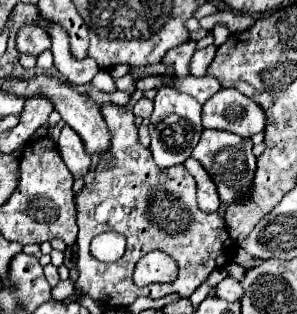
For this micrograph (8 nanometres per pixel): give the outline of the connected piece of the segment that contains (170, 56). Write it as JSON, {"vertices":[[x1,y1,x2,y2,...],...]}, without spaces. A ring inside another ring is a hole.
{"vertices":[[188,40,188,42,168,50,164,54,164,58,162,58,162,64,164,66,172,66,176,78,184,78,184,76,188,76,188,60,192,58,194,50,196,50,196,42]]}

